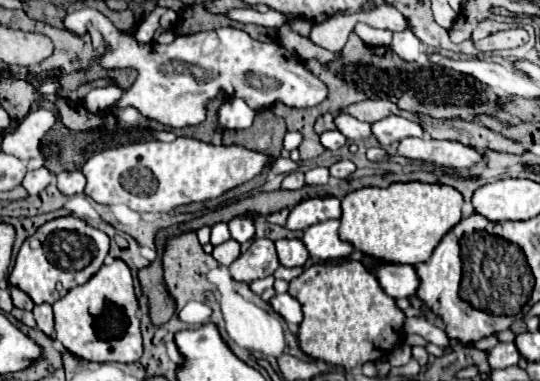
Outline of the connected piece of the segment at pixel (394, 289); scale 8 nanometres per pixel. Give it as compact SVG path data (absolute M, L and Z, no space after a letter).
M366 257L368 263L372 263L378 271L376 271L376 279L380 281L382 289L394 297L394 299L402 299L402 297L412 297L416 295L416 289L420 285L418 273L412 265L390 265L390 263L380 263L374 257Z

